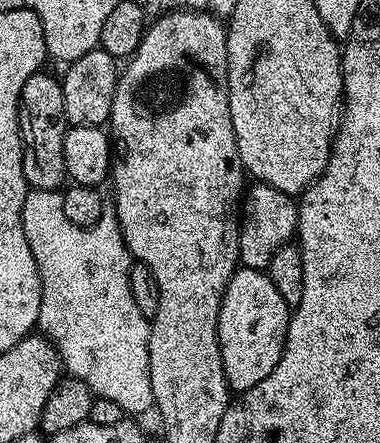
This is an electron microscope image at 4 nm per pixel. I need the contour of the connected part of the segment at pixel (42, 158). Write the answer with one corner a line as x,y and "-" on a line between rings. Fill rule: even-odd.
35,73
29,77
27,84
23,84
21,103
17,109
23,146
23,176
26,187
35,190
61,190
67,182
63,160
63,140
67,129
63,88
56,77
53,79
45,73

